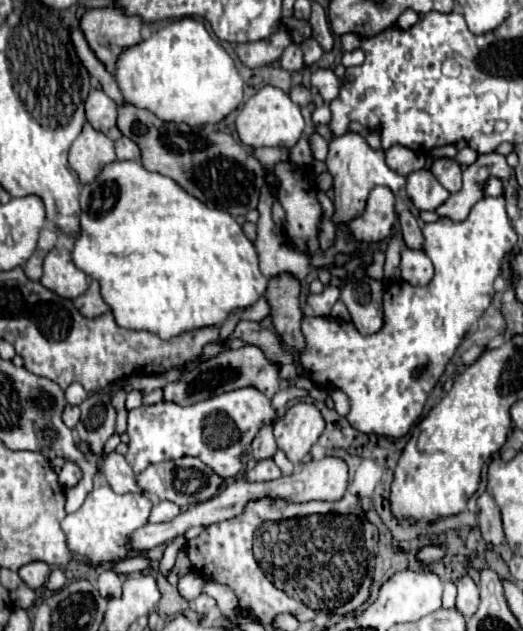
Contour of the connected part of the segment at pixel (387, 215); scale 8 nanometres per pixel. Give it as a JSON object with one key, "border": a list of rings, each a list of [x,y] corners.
{"border":[[[386,186],[375,187],[366,200],[364,212],[350,220],[350,228],[354,230],[358,240],[364,242],[380,242],[388,234],[392,234],[392,226],[396,222],[396,198]]]}

